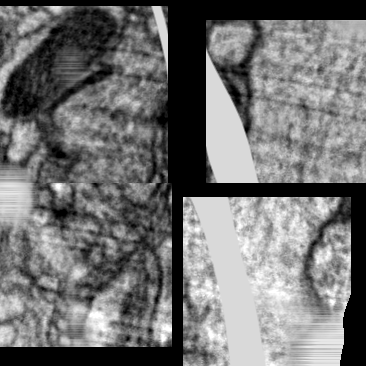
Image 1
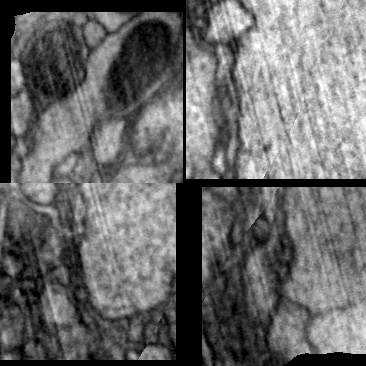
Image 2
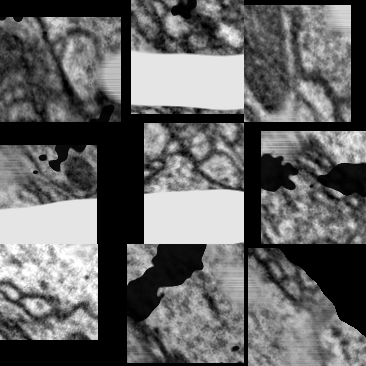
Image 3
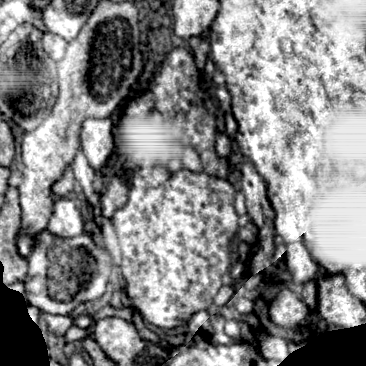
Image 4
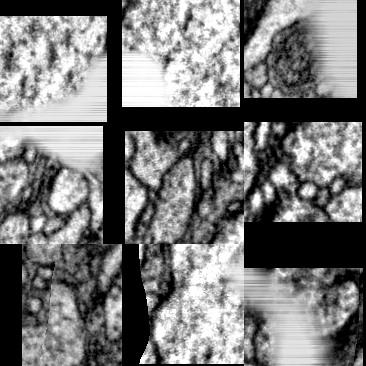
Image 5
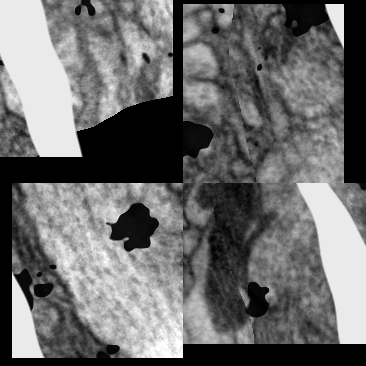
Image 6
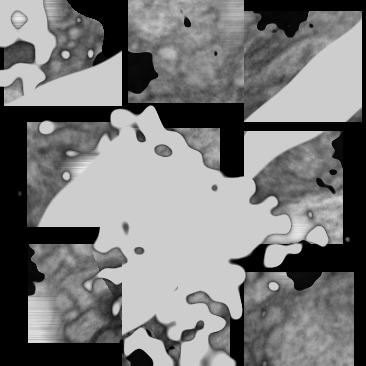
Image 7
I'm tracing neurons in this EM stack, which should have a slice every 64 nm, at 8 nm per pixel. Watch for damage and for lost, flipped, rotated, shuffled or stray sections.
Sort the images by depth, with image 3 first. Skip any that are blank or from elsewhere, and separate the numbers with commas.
3, 1, 6, 7, 5, 2, 4

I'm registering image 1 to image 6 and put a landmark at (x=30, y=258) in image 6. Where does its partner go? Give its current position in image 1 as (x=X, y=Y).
(x=159, y=144)

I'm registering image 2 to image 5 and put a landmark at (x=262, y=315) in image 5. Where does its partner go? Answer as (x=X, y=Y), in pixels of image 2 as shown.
(x=213, y=89)

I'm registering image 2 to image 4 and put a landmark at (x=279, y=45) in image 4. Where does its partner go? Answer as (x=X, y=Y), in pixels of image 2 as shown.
(x=301, y=77)

